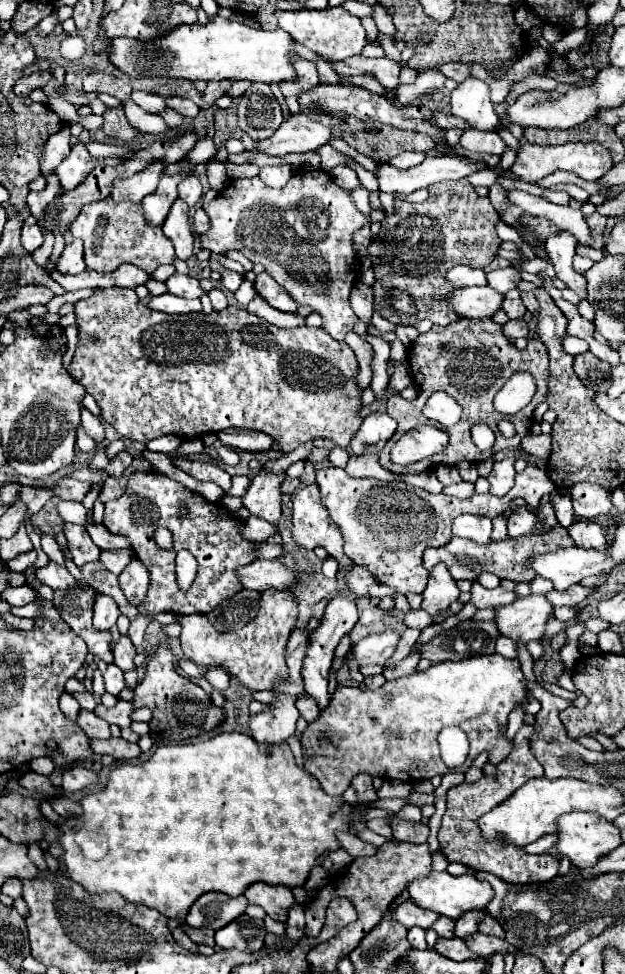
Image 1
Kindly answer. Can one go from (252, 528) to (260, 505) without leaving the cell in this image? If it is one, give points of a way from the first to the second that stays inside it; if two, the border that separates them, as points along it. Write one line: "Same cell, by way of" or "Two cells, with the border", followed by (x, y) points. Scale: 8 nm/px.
Two cells, with the border (250, 516), (260, 517), (261, 519), (265, 519), (265, 521), (268, 521), (269, 523), (272, 523), (273, 525), (277, 526)

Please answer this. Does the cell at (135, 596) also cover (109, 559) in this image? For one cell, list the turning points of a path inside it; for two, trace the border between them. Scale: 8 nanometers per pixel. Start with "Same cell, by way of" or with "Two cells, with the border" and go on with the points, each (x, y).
Two cells, with the border (118, 576), (121, 575), (121, 573), (125, 570), (125, 567), (127, 567), (127, 565), (130, 562), (132, 562), (133, 556)

